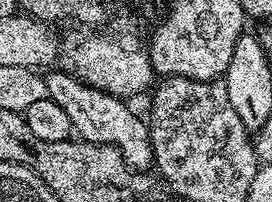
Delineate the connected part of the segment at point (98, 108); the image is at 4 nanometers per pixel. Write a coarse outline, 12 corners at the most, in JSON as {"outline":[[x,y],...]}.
{"outline":[[65,72],[49,99],[89,144],[134,170],[154,167],[149,126],[122,97]]}

